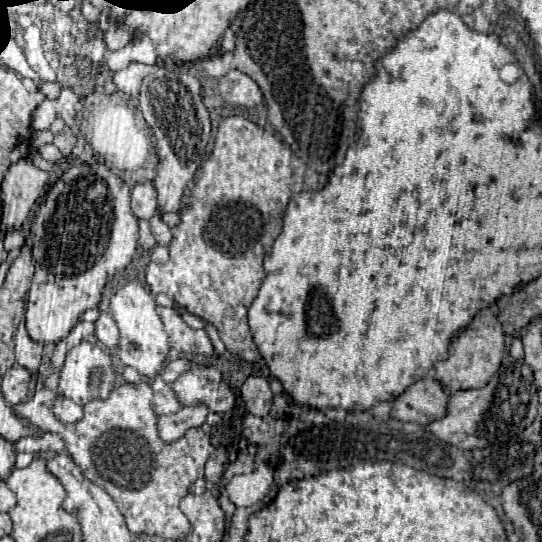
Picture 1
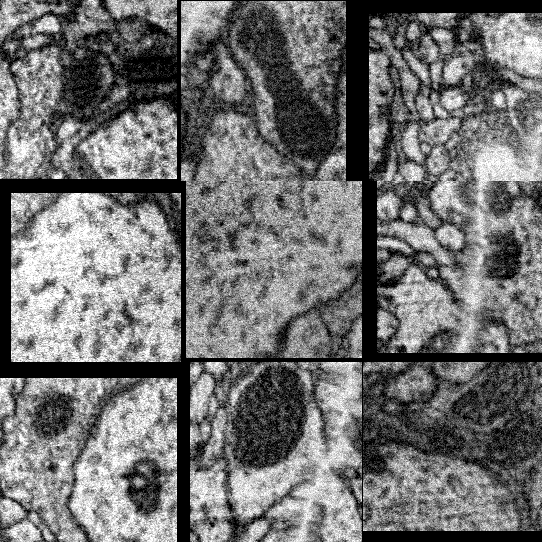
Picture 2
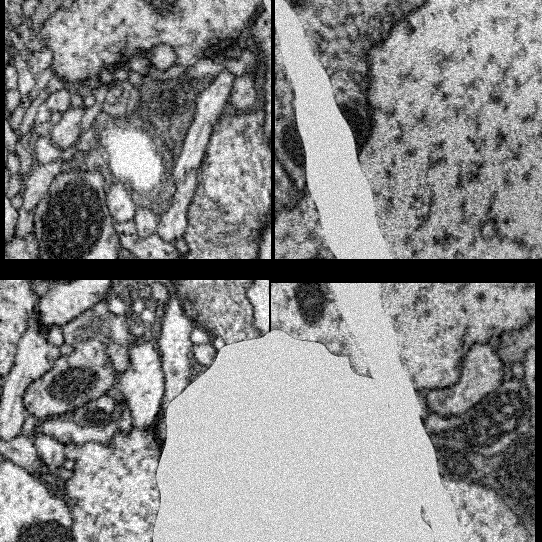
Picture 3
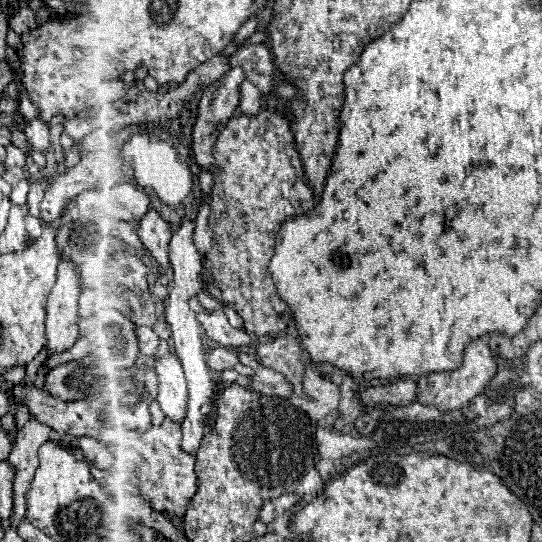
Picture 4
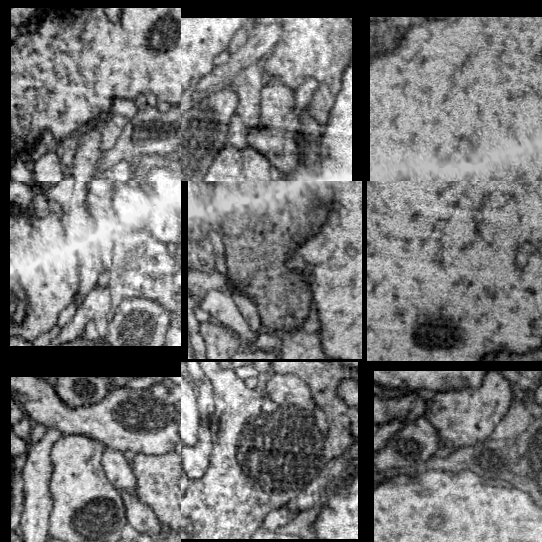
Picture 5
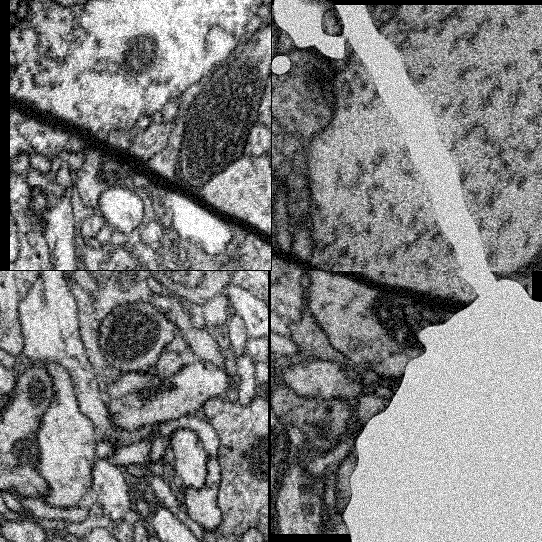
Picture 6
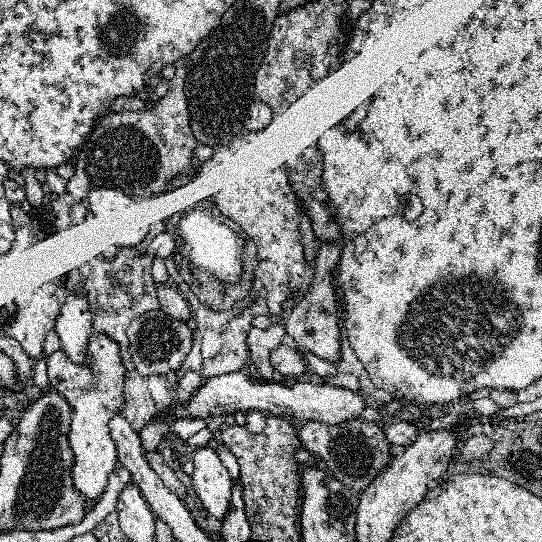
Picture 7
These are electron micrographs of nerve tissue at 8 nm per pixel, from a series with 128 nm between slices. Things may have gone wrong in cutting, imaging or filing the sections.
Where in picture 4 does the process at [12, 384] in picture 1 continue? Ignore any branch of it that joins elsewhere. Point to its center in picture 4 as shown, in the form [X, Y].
[0, 403]

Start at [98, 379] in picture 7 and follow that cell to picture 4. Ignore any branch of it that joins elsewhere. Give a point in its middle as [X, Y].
[65, 501]

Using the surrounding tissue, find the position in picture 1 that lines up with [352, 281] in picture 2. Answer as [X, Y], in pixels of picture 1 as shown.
[527, 293]

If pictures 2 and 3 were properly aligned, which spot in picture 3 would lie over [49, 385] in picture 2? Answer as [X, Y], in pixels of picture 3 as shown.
[216, 192]

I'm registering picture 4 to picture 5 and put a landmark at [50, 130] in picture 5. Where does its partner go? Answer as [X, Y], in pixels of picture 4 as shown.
[45, 129]

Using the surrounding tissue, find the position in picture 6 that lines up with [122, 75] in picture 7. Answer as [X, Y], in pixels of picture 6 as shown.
[125, 108]

